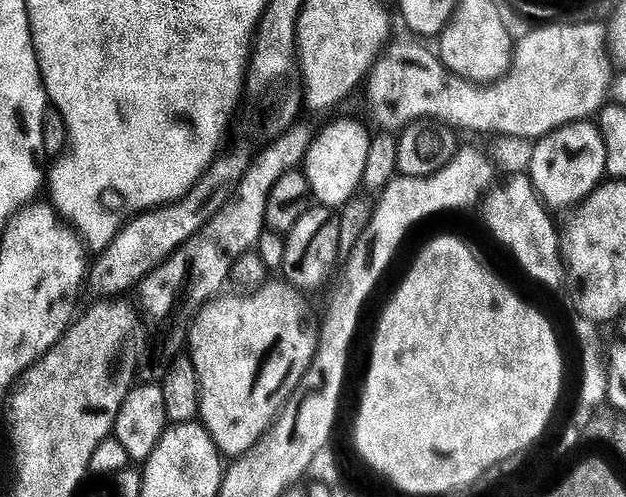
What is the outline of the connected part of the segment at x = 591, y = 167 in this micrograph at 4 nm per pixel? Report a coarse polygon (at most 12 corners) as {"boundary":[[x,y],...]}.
{"boundary":[[591,121],[534,142],[527,173],[551,211],[575,209],[606,174]]}

